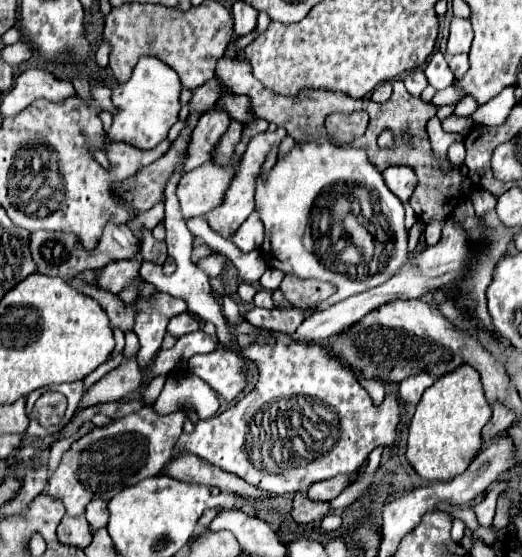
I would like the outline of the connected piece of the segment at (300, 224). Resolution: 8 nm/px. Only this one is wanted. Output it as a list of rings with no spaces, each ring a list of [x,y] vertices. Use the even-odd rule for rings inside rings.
[[[314,140],[306,144],[294,144],[294,148],[276,162],[266,180],[262,174],[256,182],[256,208],[260,210],[260,218],[266,228],[264,242],[260,246],[260,254],[264,256],[270,268],[278,268],[284,274],[294,274],[298,278],[316,278],[328,280],[338,288],[340,300],[364,292],[368,288],[376,288],[388,278],[392,278],[400,268],[414,260],[414,254],[408,252],[408,230],[404,226],[404,206],[402,202],[388,190],[382,174],[368,162],[368,156],[362,148],[346,148],[338,146],[332,140]],[[339,182],[352,182],[354,186],[370,186],[380,194],[380,208],[392,226],[392,242],[396,242],[396,250],[392,250],[392,258],[388,258],[388,266],[380,270],[380,274],[372,274],[372,278],[352,282],[352,278],[344,278],[344,274],[334,274],[328,266],[324,266],[312,252],[304,248],[304,234],[310,224],[310,210],[314,201],[323,189],[334,186]]]

